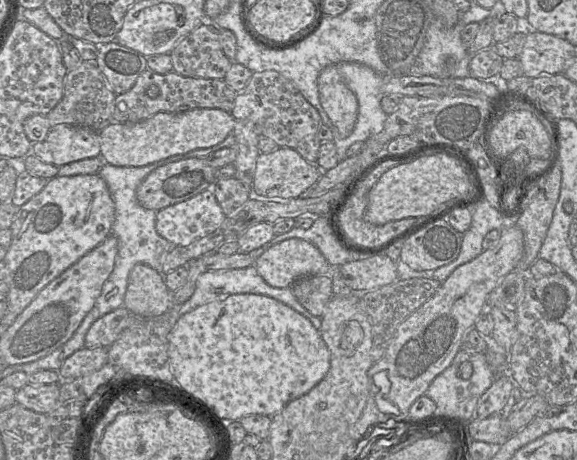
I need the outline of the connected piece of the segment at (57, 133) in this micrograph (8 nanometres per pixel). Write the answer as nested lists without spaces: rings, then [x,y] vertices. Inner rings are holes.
[[[81,126],[52,127],[45,140],[32,144],[31,153],[57,167],[101,153],[99,133]]]

